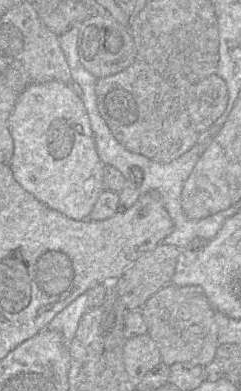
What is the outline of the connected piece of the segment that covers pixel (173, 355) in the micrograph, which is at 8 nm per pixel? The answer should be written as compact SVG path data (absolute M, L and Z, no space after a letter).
M168 284L152 295L140 312L147 325L147 335L155 342L162 363L168 366L175 363L206 366L214 361L219 345L217 325L214 309L200 286Z

